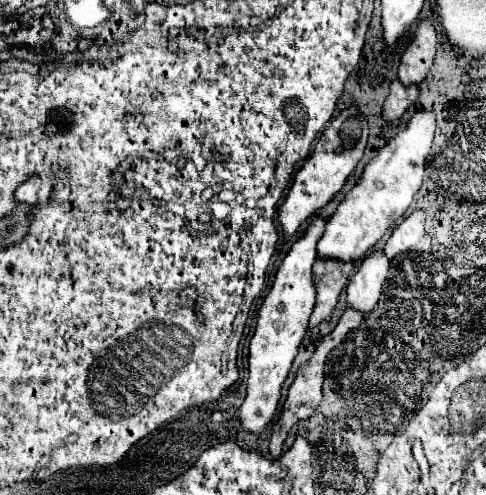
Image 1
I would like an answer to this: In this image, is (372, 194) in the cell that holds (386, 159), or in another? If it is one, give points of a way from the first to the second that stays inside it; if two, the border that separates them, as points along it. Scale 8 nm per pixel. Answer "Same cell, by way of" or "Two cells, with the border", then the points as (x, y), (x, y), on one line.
Same cell, by way of (370, 176)

